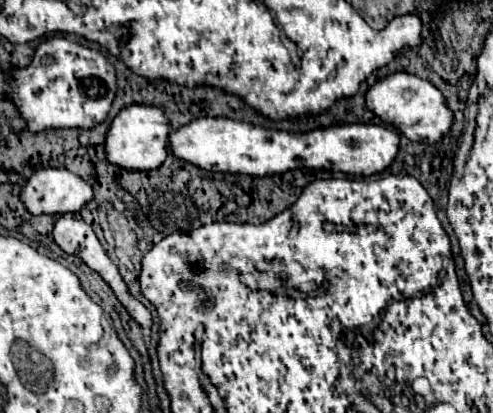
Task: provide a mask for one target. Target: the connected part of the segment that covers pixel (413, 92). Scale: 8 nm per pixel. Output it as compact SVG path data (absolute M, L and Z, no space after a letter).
M393 73L385 79L379 79L367 91L367 107L383 119L385 125L399 129L407 139L419 143L437 143L453 127L453 111L447 105L445 95L425 79L419 79L409 73Z

